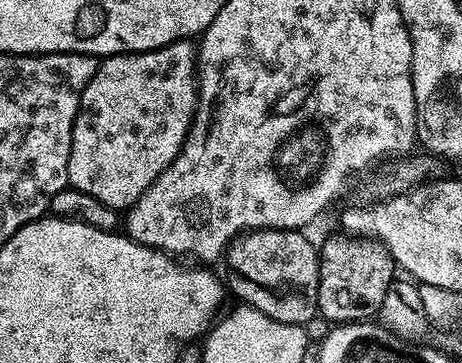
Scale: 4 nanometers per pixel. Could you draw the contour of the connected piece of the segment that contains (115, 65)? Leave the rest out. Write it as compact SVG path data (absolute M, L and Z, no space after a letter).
M186 39L153 51L125 51L122 55L107 56L80 98L68 162L70 186L82 193L90 193L90 197L98 197L102 205L110 205L118 213L132 207L182 149L196 112L197 75L198 51Z

